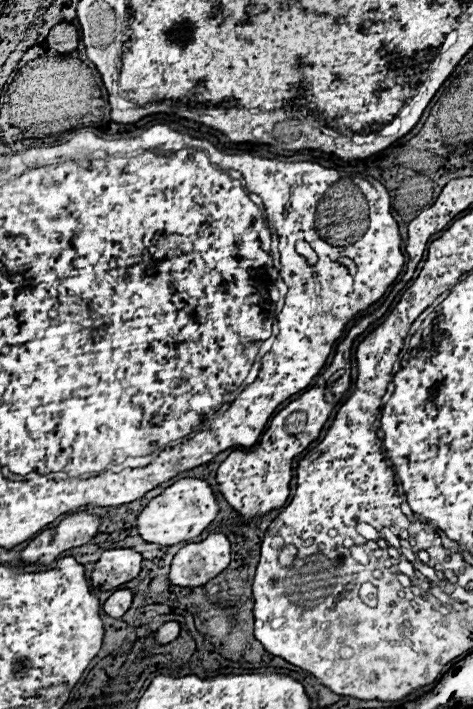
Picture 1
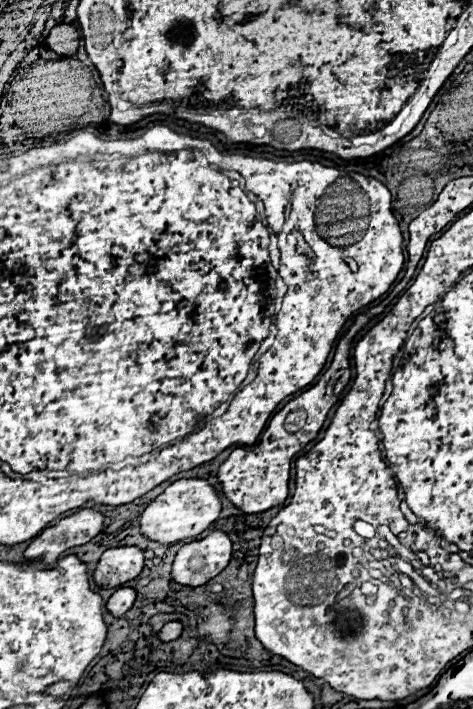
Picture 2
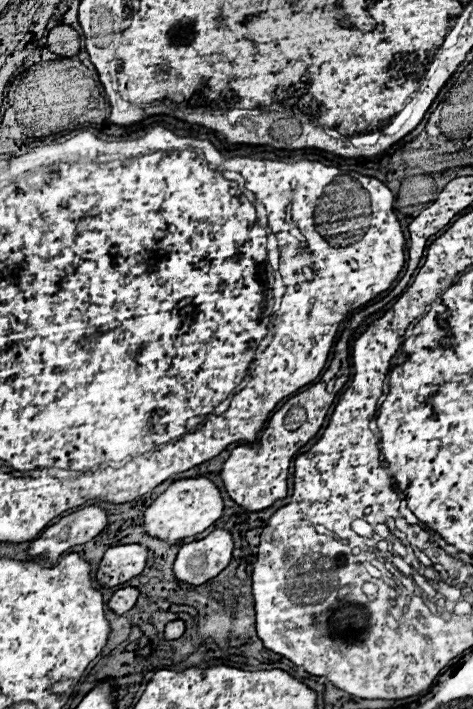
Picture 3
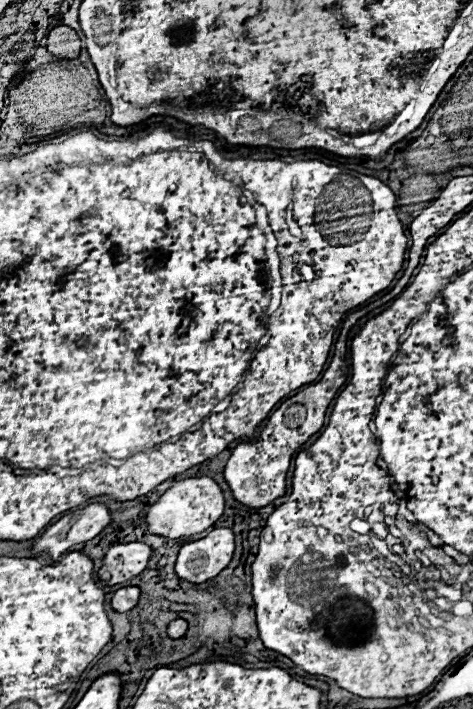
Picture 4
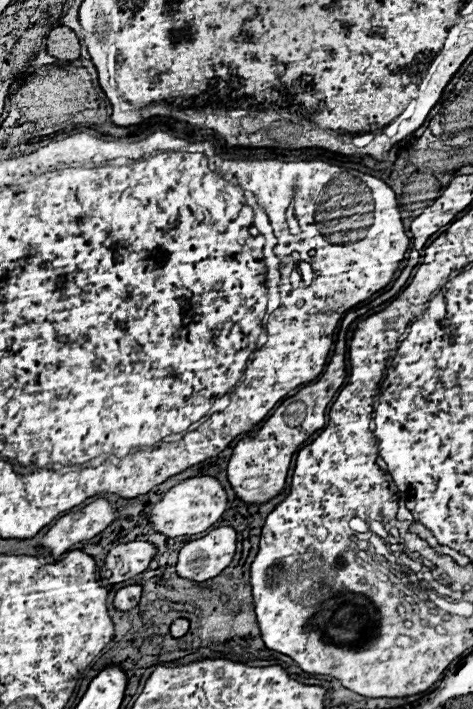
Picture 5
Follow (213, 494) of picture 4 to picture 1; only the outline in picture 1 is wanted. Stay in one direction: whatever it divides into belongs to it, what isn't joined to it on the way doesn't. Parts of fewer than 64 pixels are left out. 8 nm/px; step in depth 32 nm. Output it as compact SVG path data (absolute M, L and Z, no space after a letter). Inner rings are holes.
M188 478L174 482L160 496L152 498L148 506L140 512L136 520L136 530L144 542L160 544L160 546L174 546L182 540L202 534L202 530L216 518L218 502L212 494L212 488L204 480L198 480L198 478L190 478L190 482L186 480Z

